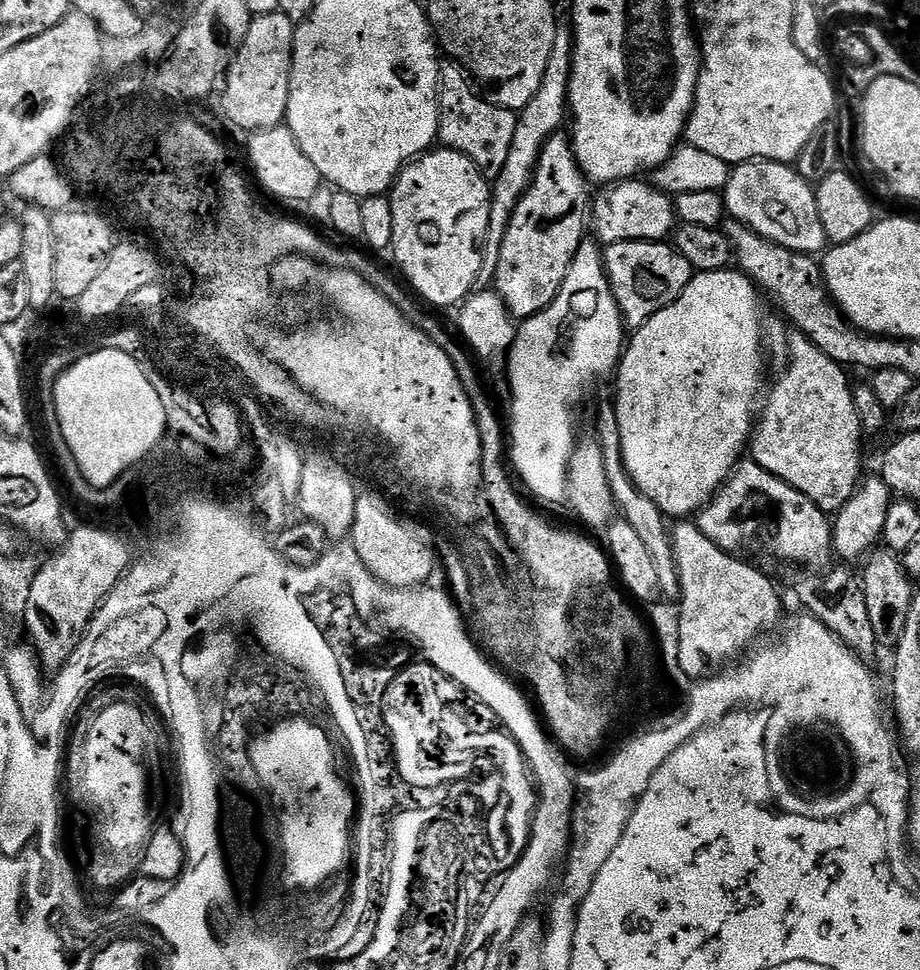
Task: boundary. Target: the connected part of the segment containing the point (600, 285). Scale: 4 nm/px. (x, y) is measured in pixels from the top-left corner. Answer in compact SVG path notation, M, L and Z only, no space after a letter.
M585 242L576 251L576 257L552 305L537 316L527 317L517 327L516 340L506 357L508 388L516 391L512 398L516 403L516 421L512 424L512 432L510 428L510 464L513 469L516 467L524 472L524 484L532 488L537 501L543 496L548 496L548 506L563 505L567 501L568 463L572 461L578 443L576 428L572 425L572 411L599 380L606 379L608 375L609 379L617 371L625 347L626 325L608 281L601 245Z

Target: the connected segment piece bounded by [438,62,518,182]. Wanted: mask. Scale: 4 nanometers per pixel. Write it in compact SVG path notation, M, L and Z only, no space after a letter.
M455 62L440 65L440 135L443 147L470 158L474 166L484 175L484 179L494 182L501 174L509 157L509 151L516 133L517 113L491 99L483 100L468 85L469 77L465 69Z

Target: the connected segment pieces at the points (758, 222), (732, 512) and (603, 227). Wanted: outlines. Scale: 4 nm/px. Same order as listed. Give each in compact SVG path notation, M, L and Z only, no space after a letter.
M745 160L743 164L735 165L731 169L722 195L727 215L735 223L744 224L764 240L774 242L778 246L786 246L786 250L820 254L829 243L826 230L822 226L822 218L818 218L815 187L805 181L791 163L778 160Z
M751 458L741 459L740 463L732 470L732 475L721 484L715 496L700 509L698 515L695 517L694 523L702 530L702 534L706 534L706 538L710 538L710 542L714 542L714 546L718 546L723 552L731 552L733 554L743 554L748 558L756 558L752 556L773 556L776 560L789 560L792 564L812 564L808 566L820 566L824 559L829 555L833 555L832 545L832 527L829 517L826 513L815 504L810 498L806 498L806 494L802 494L798 490L794 490L786 482L782 482L774 474L770 474L762 466L758 466L755 460Z
M633 178L619 181L615 186L608 186L603 189L600 197L593 199L590 204L590 232L592 232L601 245L616 244L620 240L654 240L664 242L673 235L678 224L676 206L673 197L654 183L644 178Z

